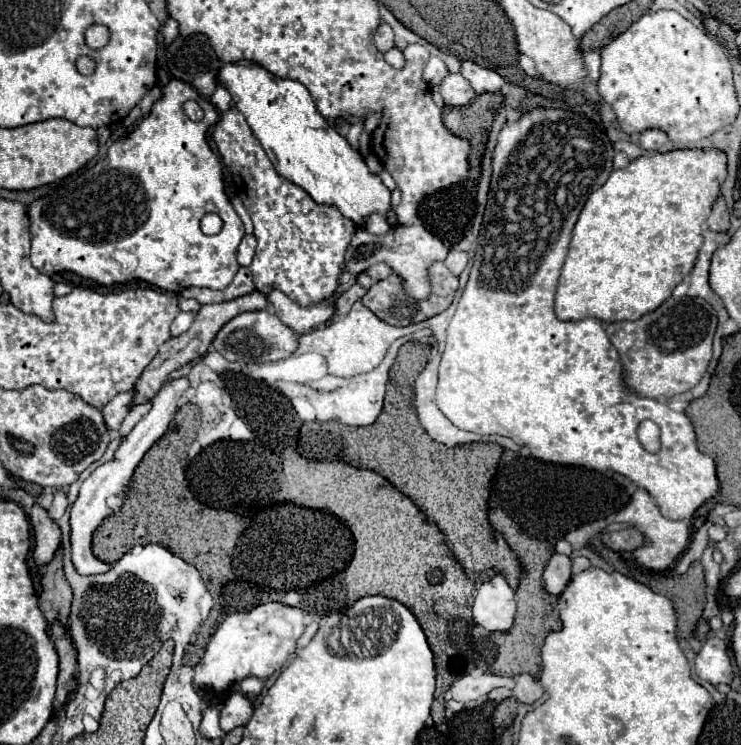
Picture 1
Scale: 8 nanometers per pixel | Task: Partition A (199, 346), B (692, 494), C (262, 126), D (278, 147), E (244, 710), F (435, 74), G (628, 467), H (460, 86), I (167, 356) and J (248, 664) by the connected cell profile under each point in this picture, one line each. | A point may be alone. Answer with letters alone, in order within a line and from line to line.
A I
B G
C D
E
F
H
J

